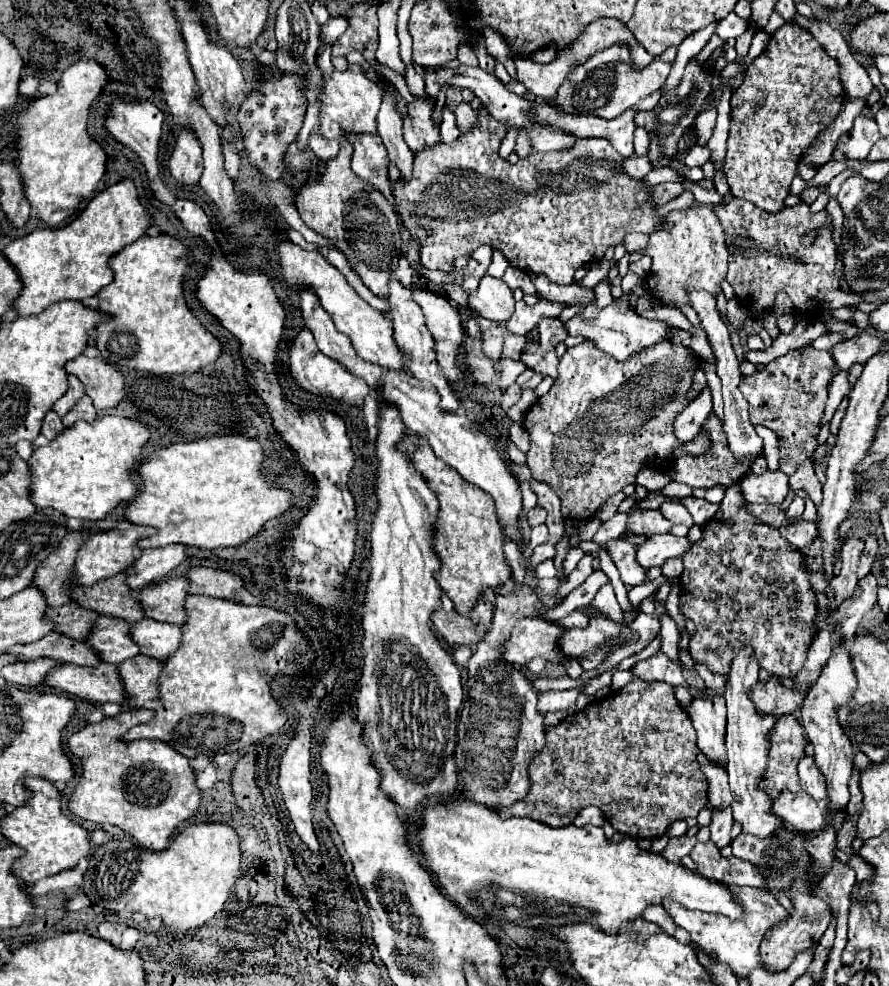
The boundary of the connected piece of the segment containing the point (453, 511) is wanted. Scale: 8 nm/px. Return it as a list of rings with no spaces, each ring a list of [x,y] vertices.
[[[408,434],[398,448],[412,458],[414,466],[422,472],[422,476],[426,476],[430,488],[434,488],[440,500],[434,548],[442,558],[442,570],[436,580],[446,596],[456,604],[456,612],[470,616],[480,596],[494,596],[512,576],[504,554],[502,524],[498,524],[498,516],[494,516],[494,500],[490,500],[490,496],[474,484],[462,480],[462,476],[458,476],[458,472],[454,472],[454,468],[450,468],[444,460],[438,460],[422,436]]]

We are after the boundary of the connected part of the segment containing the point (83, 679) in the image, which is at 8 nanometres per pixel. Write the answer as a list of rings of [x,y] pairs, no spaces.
[[[64,664],[52,670],[44,684],[90,702],[122,704],[122,700],[126,700],[126,688],[122,688],[122,678],[118,676],[118,666],[114,664],[100,664],[94,668]]]

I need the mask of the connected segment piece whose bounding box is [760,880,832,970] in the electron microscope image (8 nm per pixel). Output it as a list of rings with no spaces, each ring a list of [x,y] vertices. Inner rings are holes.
[[[796,880],[792,884],[792,890],[790,890],[790,900],[794,904],[794,910],[790,914],[788,920],[784,920],[782,924],[778,924],[776,928],[772,928],[766,938],[762,940],[760,948],[762,948],[762,960],[772,968],[772,970],[786,970],[794,956],[810,946],[814,946],[822,934],[826,932],[832,916],[830,916],[830,908],[826,902],[810,896],[810,890],[808,890],[808,884],[804,880]]]

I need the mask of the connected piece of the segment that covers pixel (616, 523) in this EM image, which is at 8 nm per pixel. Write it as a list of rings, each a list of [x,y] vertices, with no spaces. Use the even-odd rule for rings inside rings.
[[[618,512],[612,520],[608,520],[608,522],[604,522],[602,524],[602,528],[596,532],[596,536],[592,538],[596,544],[606,544],[608,540],[614,540],[614,538],[618,538],[624,530],[626,530],[626,520],[628,520],[628,512]]]

